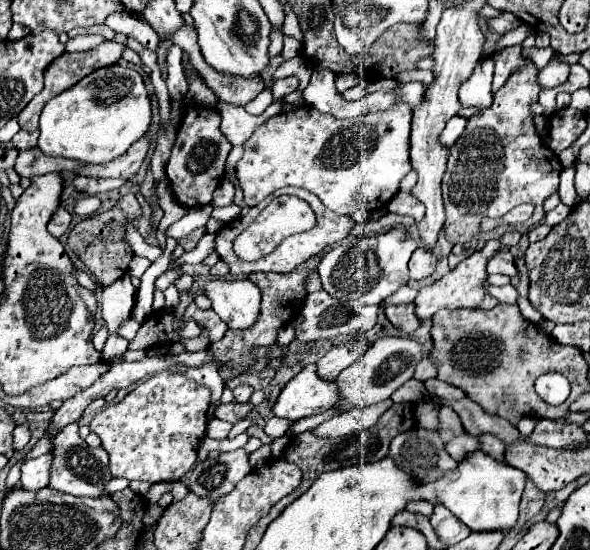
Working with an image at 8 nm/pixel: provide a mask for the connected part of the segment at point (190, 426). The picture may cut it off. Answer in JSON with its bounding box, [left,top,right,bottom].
[91,371,211,483]

